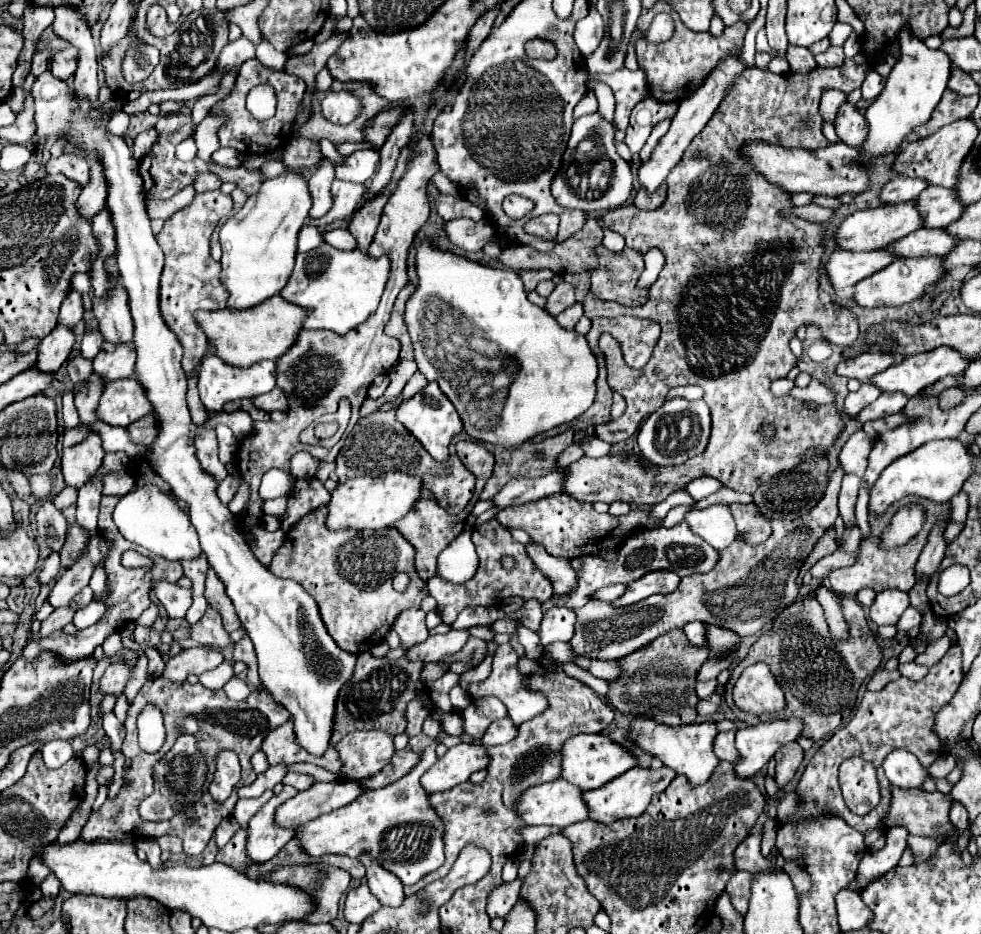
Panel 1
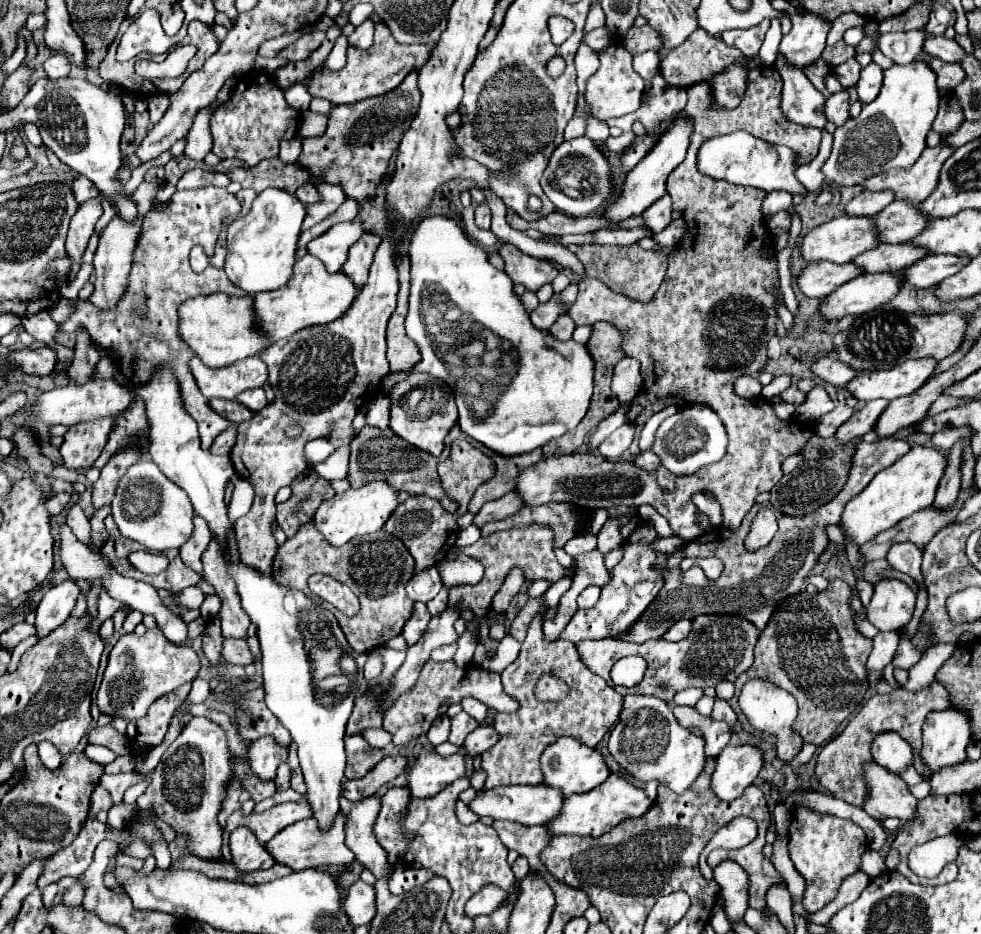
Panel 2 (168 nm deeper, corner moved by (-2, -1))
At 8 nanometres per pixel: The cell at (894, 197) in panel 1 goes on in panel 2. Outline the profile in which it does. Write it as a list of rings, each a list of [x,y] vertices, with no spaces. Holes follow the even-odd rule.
[[[862,191],[858,197],[854,197],[846,205],[848,215],[860,215],[860,217],[870,217],[878,215],[888,203],[894,201],[894,195],[890,191]]]

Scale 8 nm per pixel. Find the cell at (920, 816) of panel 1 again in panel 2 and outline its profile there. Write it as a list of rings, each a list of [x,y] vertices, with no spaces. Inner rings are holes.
[[[868,763],[864,769],[870,789],[868,803],[864,803],[864,811],[868,815],[872,815],[876,821],[898,817],[902,823],[908,823],[908,819],[916,819],[918,799],[898,775],[892,775],[876,763]]]

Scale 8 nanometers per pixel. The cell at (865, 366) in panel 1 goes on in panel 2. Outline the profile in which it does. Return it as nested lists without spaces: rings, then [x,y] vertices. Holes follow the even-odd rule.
[[[820,357],[812,365],[812,371],[836,387],[848,385],[848,379],[854,379],[858,375],[858,371],[852,371],[852,367],[846,367],[846,363],[840,363],[840,359],[832,357]]]

